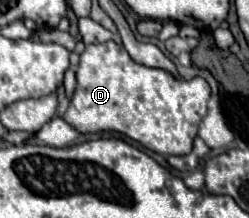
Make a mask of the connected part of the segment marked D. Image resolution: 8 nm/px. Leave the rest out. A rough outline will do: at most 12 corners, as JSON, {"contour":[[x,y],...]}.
{"contour":[[88,44],[64,120],[184,156],[210,86]]}

